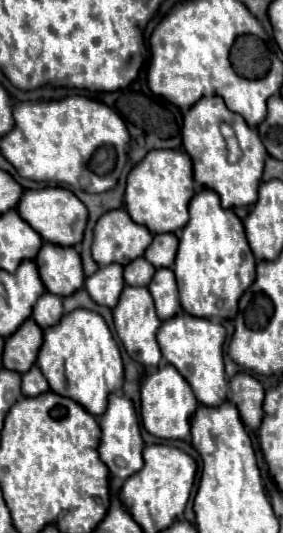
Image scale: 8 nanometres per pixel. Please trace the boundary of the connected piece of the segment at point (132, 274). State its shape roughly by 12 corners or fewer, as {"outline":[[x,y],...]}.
{"outline":[[144,257],[124,267],[128,285],[148,285],[154,265]]}

